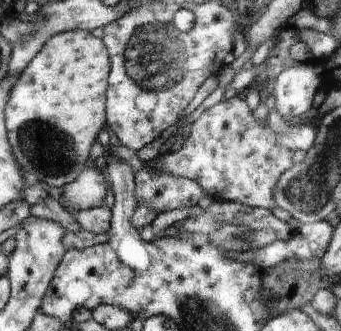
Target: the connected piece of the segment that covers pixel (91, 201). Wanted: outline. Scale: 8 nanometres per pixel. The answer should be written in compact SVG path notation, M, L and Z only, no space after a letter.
M90 163L73 182L67 183L63 188L62 197L66 197L72 205L68 211L76 215L103 203L108 182L104 172Z

